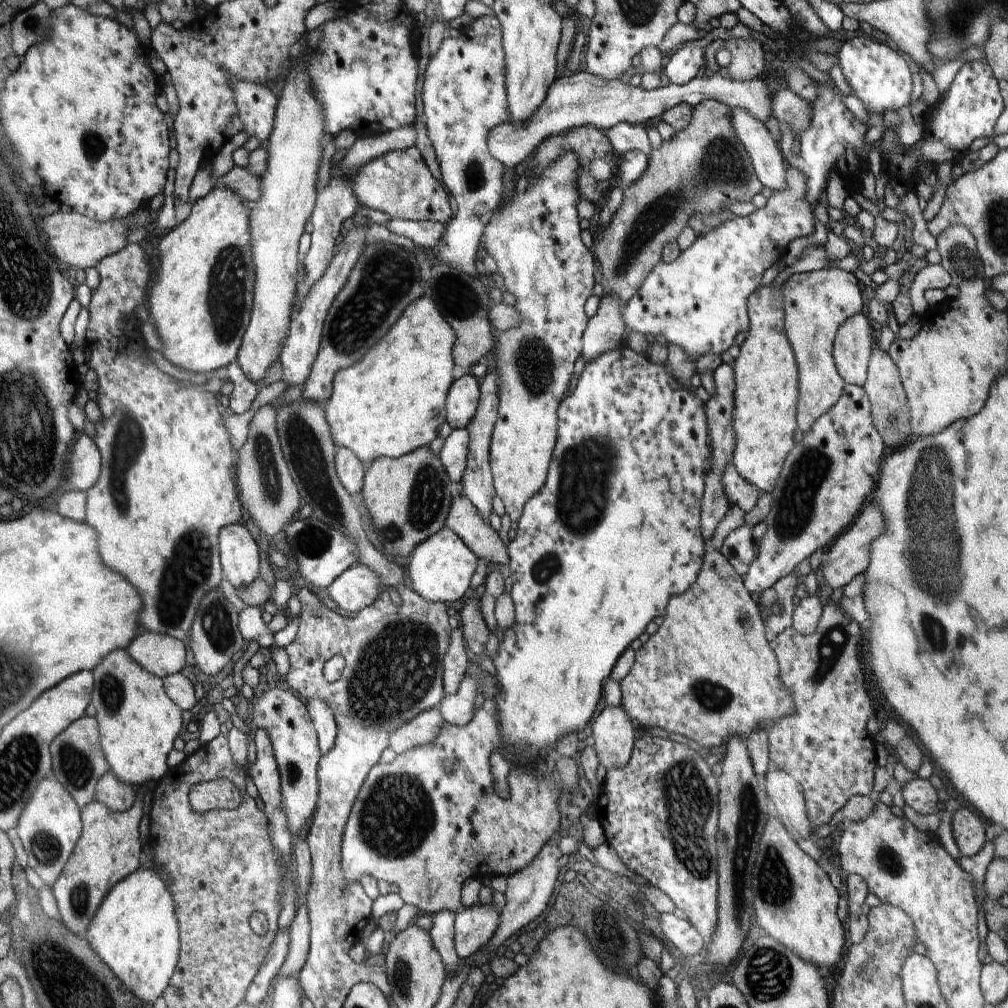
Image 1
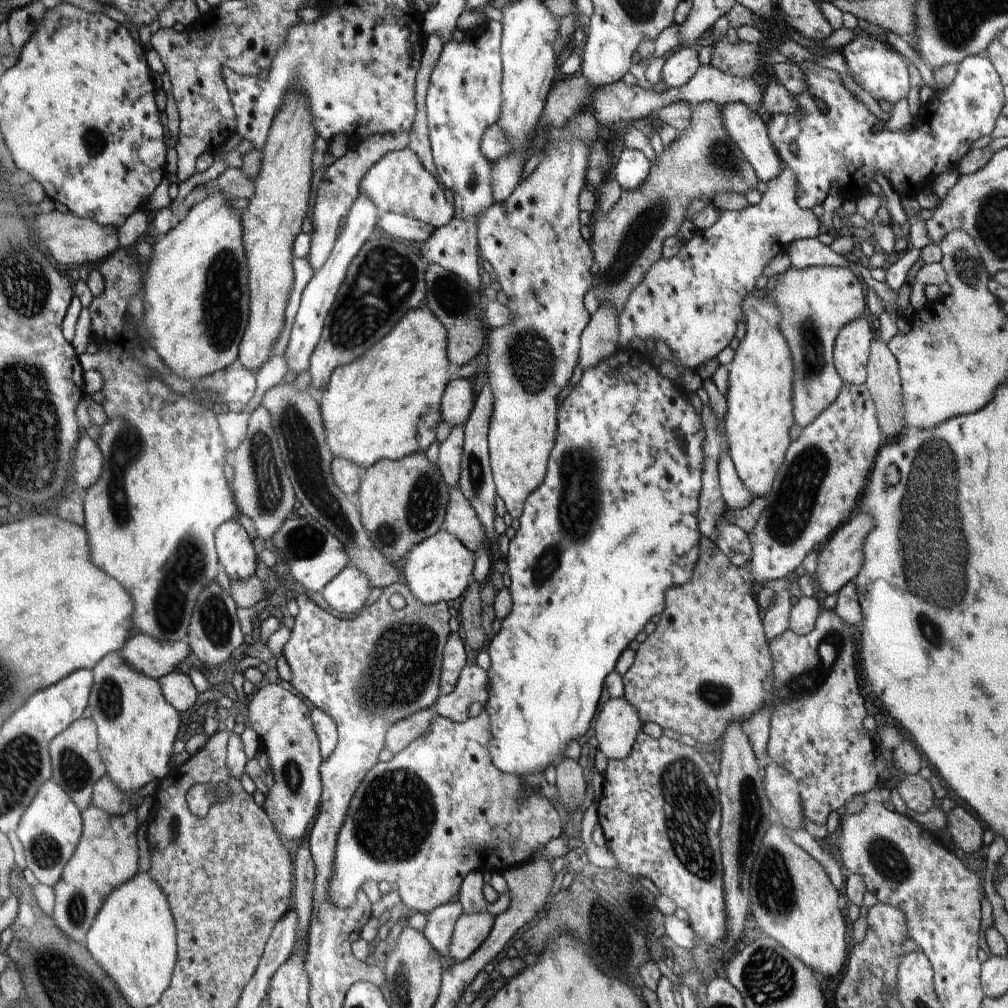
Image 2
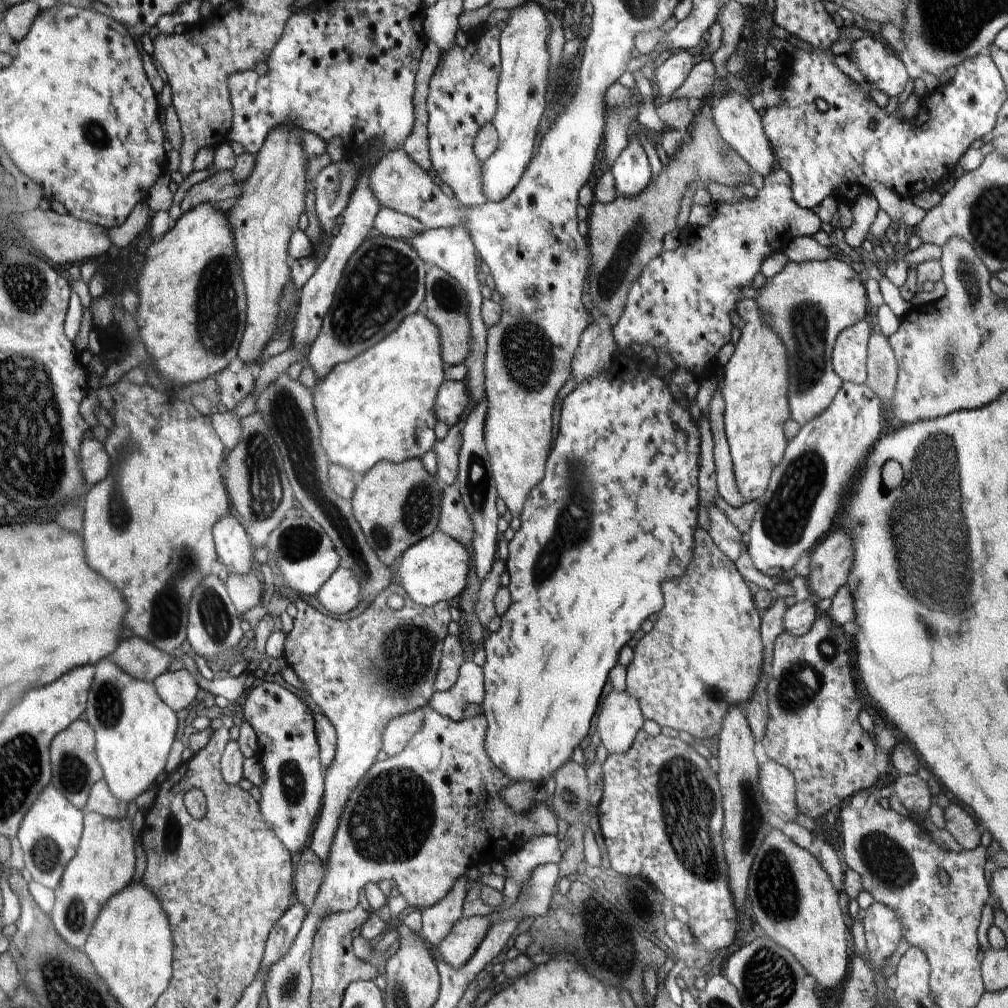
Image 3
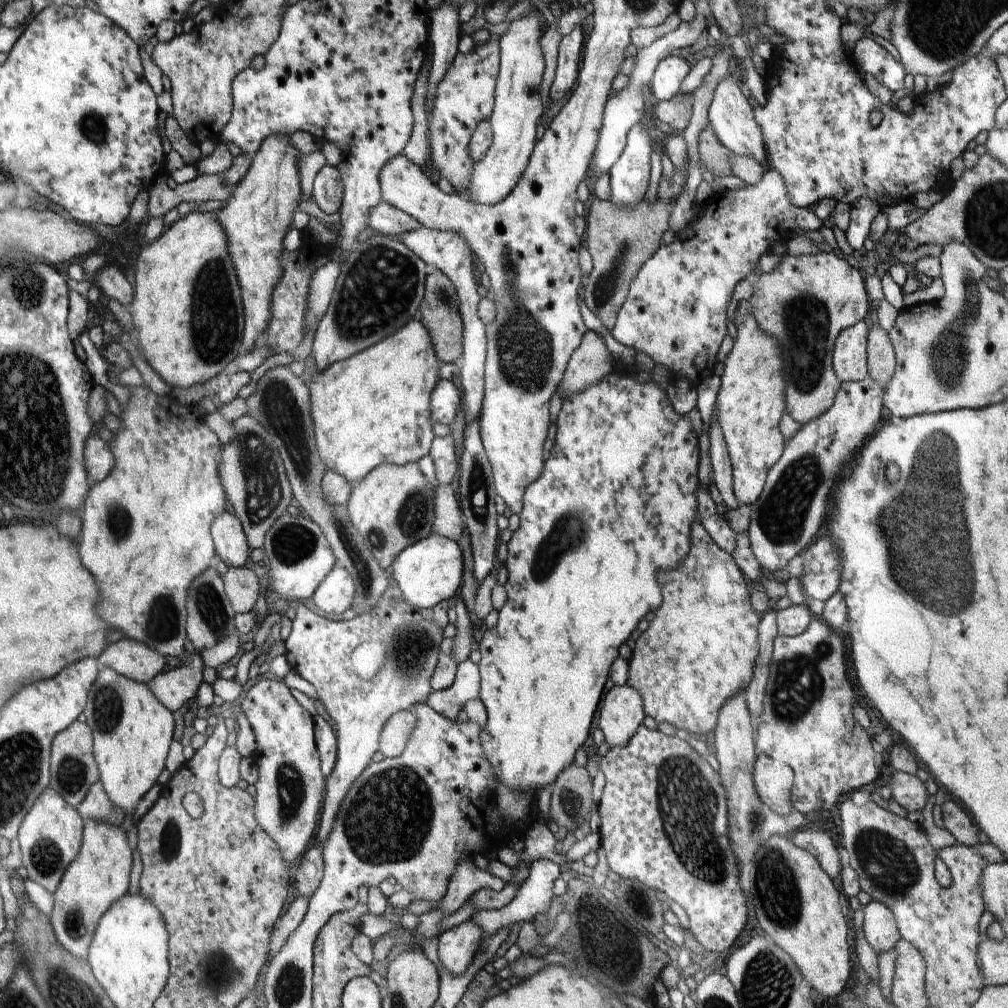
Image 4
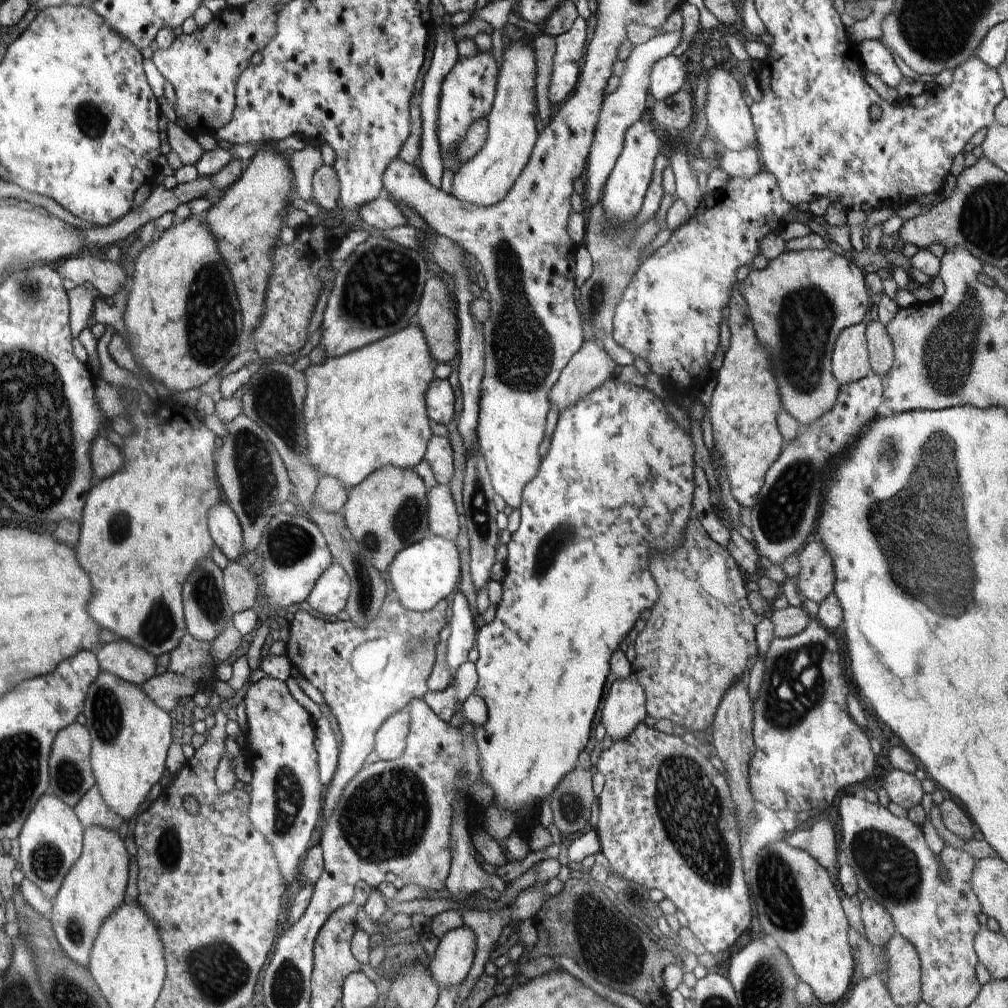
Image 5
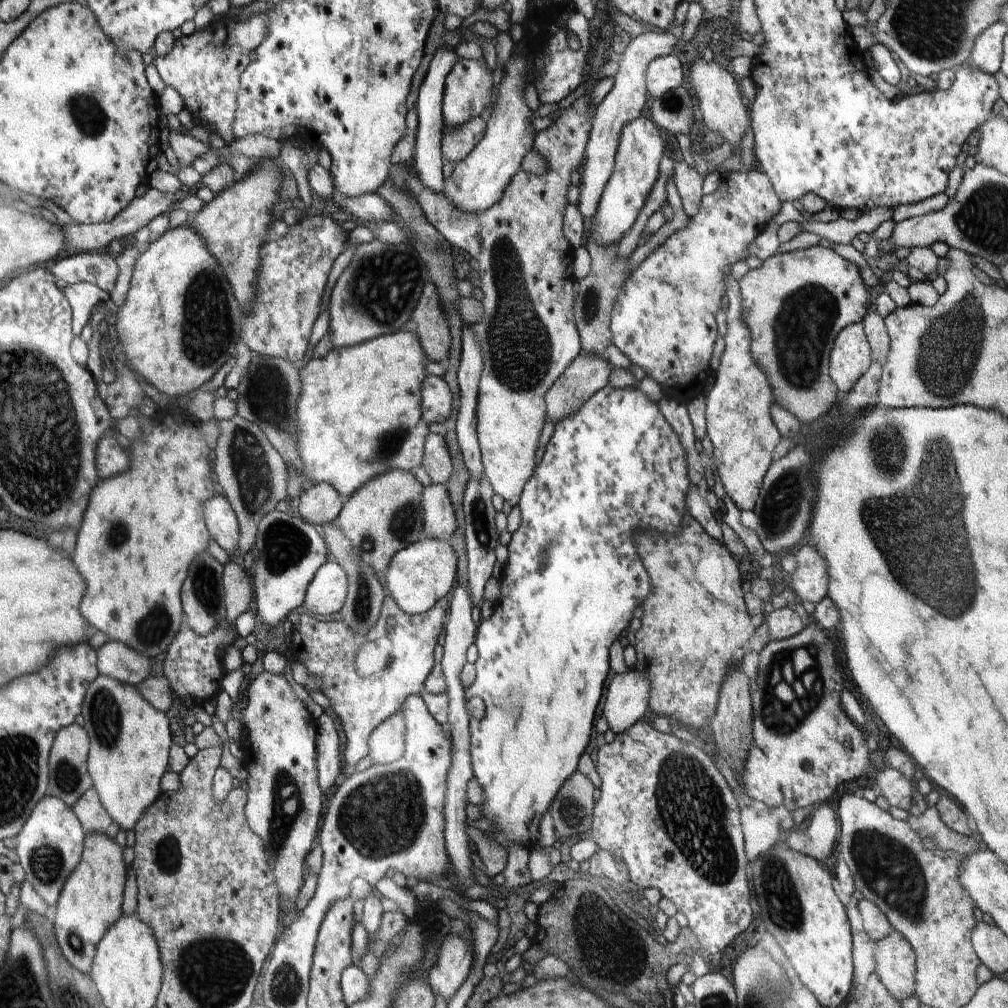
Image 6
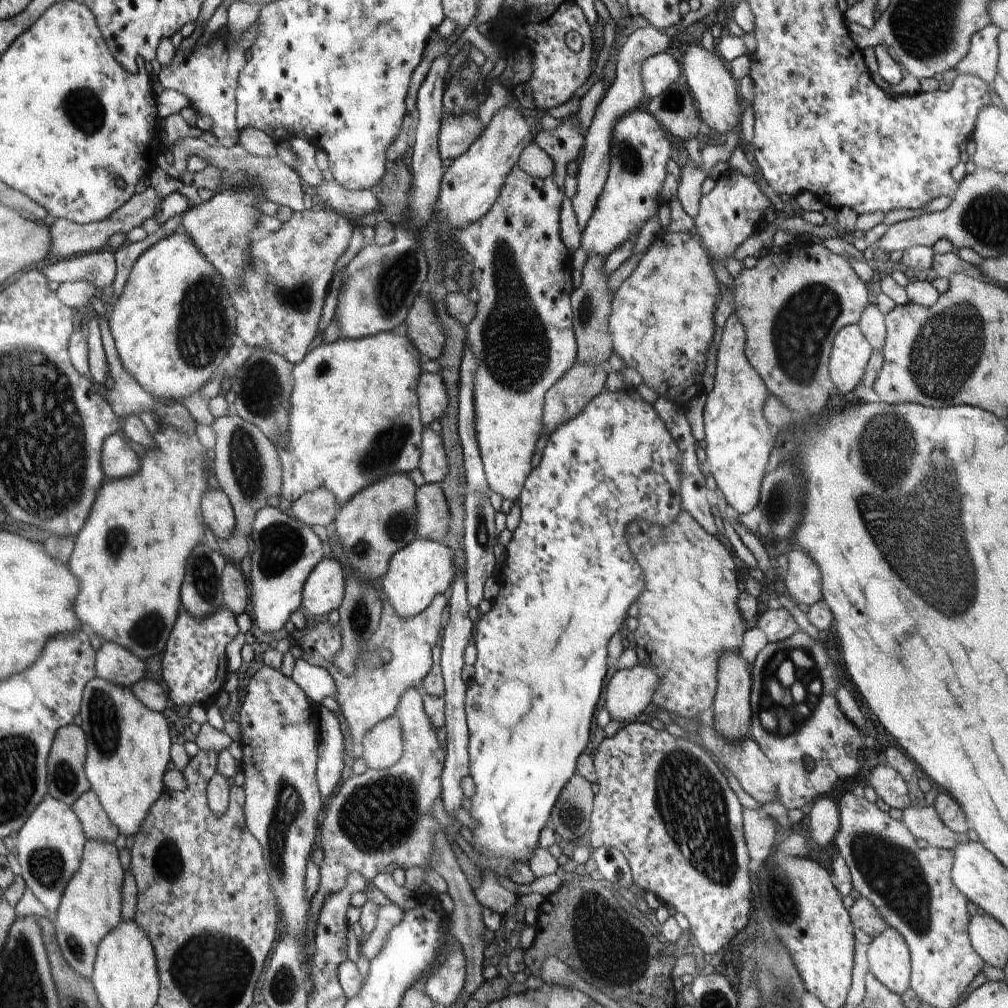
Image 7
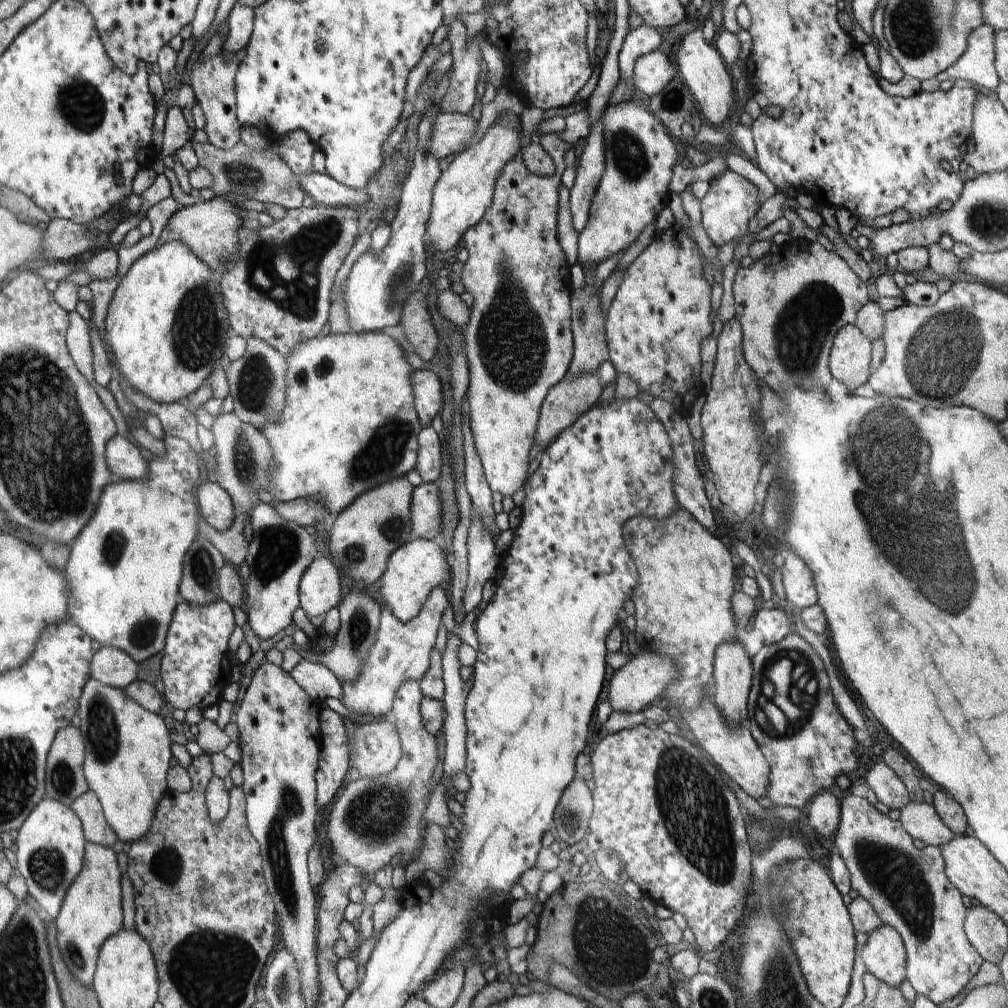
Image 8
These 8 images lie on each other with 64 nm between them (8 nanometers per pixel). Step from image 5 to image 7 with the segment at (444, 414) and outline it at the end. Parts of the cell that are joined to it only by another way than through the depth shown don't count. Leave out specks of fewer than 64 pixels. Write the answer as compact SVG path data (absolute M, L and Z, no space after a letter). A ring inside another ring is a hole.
M423 372L418 378L418 384L416 387L419 402L419 412L421 421L425 427L422 432L422 446L420 455L420 464L418 468L424 476L426 483L440 484L446 474L448 474L448 458L446 452L444 452L444 444L440 435L430 429L430 424L434 421L441 421L446 414L446 408L448 408L448 394L446 394L446 386L439 373L426 373Z

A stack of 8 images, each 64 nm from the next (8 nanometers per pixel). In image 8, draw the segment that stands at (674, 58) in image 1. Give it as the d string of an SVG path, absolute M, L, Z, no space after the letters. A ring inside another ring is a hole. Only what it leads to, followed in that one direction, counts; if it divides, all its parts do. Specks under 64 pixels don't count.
M655 50L640 56L634 64L634 86L646 96L656 96L674 76L678 74L676 66L661 51Z

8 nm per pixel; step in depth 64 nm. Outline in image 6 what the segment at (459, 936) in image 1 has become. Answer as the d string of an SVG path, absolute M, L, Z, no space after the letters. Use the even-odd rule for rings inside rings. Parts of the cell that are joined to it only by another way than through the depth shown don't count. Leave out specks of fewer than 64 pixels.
M450 931L444 938L437 952L436 963L427 976L432 992L449 1001L468 978L472 965L473 957L468 942Z

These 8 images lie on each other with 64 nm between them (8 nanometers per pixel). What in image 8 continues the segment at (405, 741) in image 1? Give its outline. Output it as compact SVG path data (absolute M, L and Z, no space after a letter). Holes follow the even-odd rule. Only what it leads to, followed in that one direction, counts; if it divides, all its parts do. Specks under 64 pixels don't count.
M381 720L360 724L354 730L352 764L364 778L390 774L402 756L402 744L396 724Z

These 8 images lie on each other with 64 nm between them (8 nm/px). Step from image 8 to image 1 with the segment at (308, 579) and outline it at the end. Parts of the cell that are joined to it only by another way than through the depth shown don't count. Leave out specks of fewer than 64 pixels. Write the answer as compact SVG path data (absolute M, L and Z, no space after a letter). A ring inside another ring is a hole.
M355 564L347 568L329 587L326 587L332 602L346 610L358 612L374 604L382 590L380 578L366 568L364 564Z

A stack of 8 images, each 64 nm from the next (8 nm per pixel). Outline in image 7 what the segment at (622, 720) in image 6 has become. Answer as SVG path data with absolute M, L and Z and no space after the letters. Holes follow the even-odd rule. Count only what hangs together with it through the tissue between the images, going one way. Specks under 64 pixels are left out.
M640 661L628 669L618 669L606 688L605 706L610 720L627 725L636 721L650 704L660 686L660 676Z

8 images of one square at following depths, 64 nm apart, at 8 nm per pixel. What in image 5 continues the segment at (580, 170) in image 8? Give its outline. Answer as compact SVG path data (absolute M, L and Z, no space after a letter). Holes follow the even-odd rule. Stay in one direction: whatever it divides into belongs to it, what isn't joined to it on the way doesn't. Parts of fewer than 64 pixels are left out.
M679 30L660 34L660 36L650 38L644 44L634 45L630 56L625 60L626 66L624 66L624 74L620 77L620 86L612 94L604 97L602 110L598 115L598 124L596 124L596 130L594 130L594 142L590 146L585 168L586 183L583 201L587 212L601 199L602 186L607 183L608 176L610 176L610 172L612 172L618 156L624 148L624 137L628 132L628 128L642 118L642 112L646 108L646 93L650 84L650 72L652 72L654 64L665 56L672 55L672 50L681 44L682 38L684 38L682 30Z

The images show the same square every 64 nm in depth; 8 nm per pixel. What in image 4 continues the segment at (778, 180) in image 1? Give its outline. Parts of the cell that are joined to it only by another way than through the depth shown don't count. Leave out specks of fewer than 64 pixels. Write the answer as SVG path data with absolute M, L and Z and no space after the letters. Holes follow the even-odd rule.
M731 75L722 78L718 82L718 86L714 89L714 98L712 104L708 107L708 120L716 138L730 150L730 152L738 156L749 156L755 159L758 164L767 168L766 158L768 152L762 130L754 118L752 106L748 104L748 100L744 97L742 90L738 87L736 80Z

